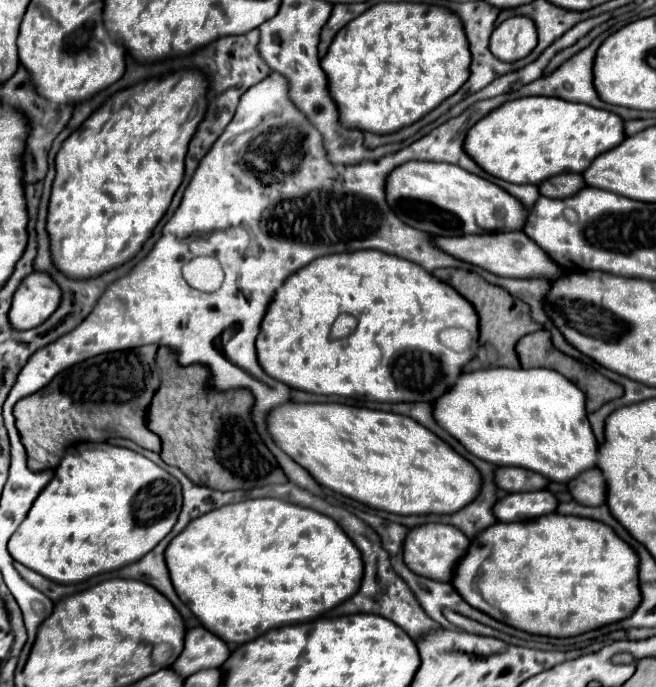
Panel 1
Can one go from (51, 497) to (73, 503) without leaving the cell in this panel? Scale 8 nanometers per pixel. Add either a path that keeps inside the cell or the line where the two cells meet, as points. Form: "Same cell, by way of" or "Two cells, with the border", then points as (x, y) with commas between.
Same cell, by way of (62, 504)

